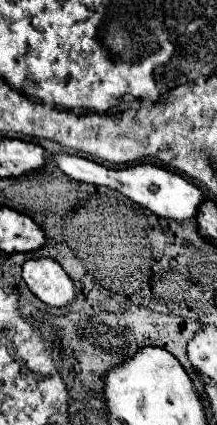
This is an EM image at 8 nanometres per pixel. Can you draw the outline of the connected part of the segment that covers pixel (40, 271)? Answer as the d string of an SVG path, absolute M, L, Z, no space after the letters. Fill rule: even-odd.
M34 258L22 266L22 278L44 304L68 306L76 298L76 286L64 268L50 258Z

